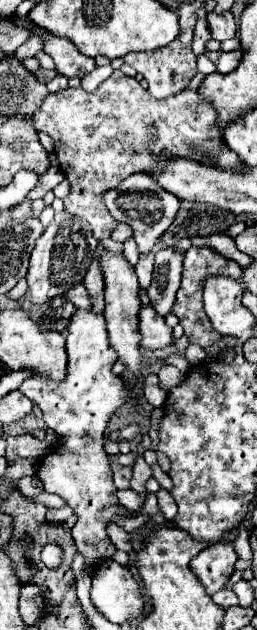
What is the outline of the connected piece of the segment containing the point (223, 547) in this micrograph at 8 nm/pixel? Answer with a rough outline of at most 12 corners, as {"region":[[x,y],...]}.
{"region":[[239,532],[201,550],[189,568],[207,594],[233,576]]}

